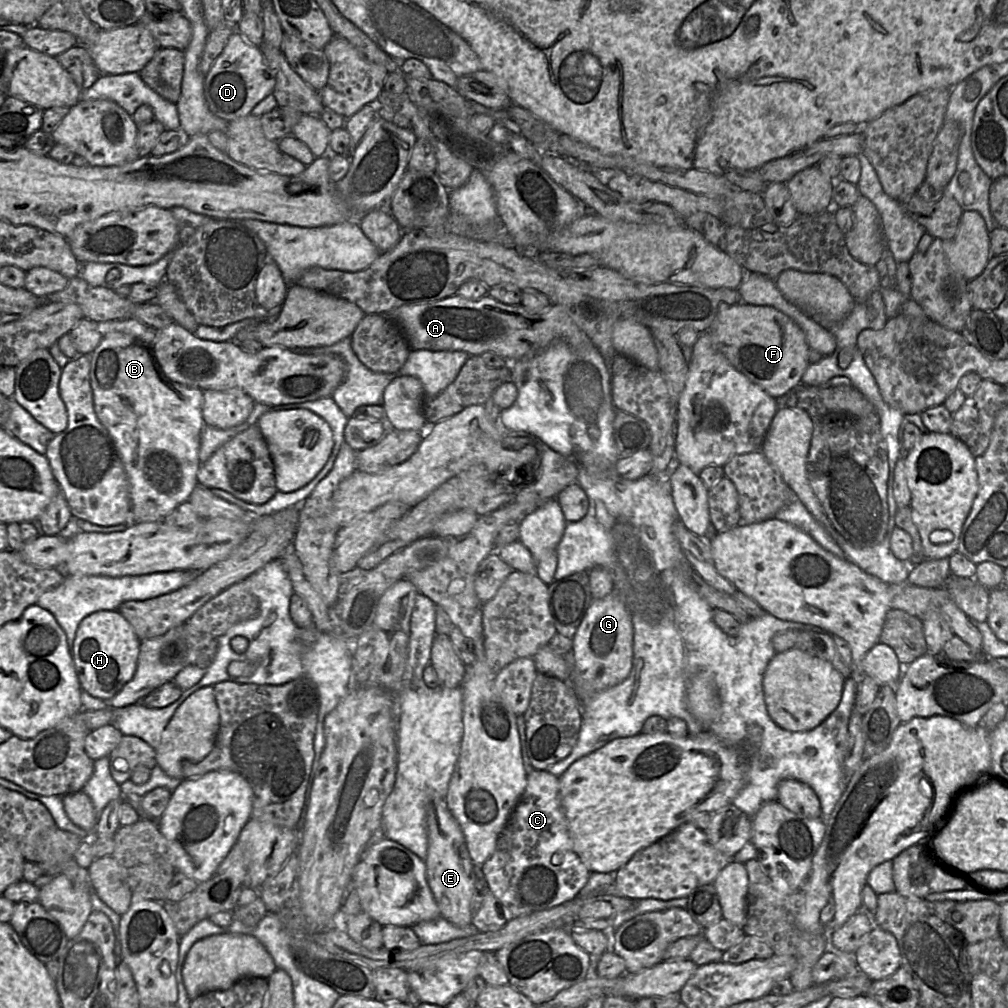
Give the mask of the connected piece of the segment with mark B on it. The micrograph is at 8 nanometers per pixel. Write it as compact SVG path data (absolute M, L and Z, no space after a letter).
M111 333L103 337L90 355L94 410L113 438L127 474L133 524L161 521L188 500L199 483L201 466L199 451L204 426L204 391L170 380L154 355L153 346L124 333Z

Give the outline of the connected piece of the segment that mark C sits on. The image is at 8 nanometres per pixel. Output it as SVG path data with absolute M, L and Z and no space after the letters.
M535 770L528 776L525 791L498 837L493 854L481 865L481 870L488 889L500 901L510 918L549 910L578 896L591 873L574 850L563 811L559 778L546 770Z

